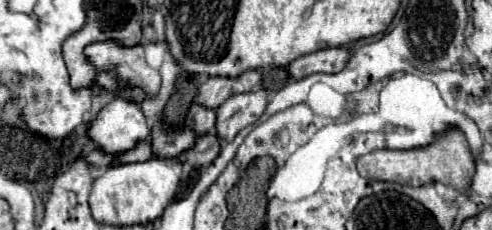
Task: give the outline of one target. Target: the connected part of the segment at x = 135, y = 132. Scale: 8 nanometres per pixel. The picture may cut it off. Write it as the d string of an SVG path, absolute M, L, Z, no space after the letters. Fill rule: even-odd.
M125 96L109 102L89 128L91 140L95 140L105 152L119 154L137 146L137 142L149 136L147 118L141 104Z

